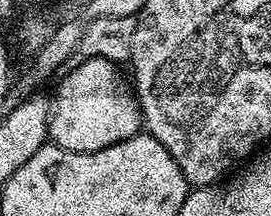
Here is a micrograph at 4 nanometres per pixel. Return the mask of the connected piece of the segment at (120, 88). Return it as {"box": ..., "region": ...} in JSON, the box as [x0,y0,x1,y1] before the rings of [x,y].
{"box":[47,57,141,153],"region":[[[87,57],[59,83],[51,99],[51,117],[47,120],[50,142],[77,153],[100,151],[140,134],[141,112],[132,88],[119,80],[119,71],[107,57]]]}

